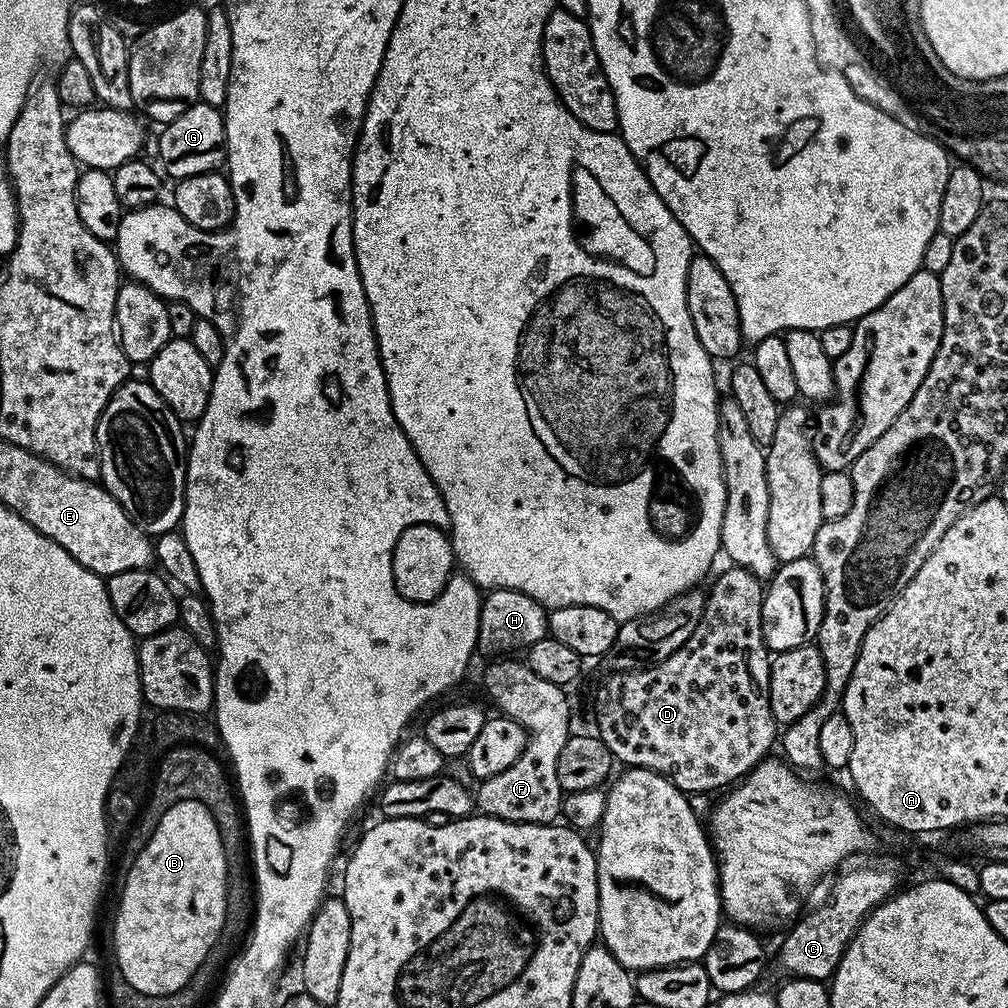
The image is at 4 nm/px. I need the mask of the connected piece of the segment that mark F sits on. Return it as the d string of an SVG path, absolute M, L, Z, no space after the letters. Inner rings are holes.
M496 658L492 661L493 664L489 666L484 672L484 688L488 691L488 696L497 704L499 711L503 715L510 717L514 722L518 722L523 726L524 731L528 734L528 741L522 750L522 754L514 762L514 766L506 766L506 770L502 770L502 774L494 774L494 778L489 780L479 781L478 787L474 792L474 804L477 809L485 816L493 816L499 820L509 820L510 822L518 822L519 824L550 824L553 823L561 815L562 812L562 793L560 790L560 783L558 782L558 754L562 754L562 746L566 746L570 735L568 729L568 696L563 687L554 682L546 682L546 678L538 678L538 674L534 674L534 670L530 670L530 666L523 660L506 660L510 658Z

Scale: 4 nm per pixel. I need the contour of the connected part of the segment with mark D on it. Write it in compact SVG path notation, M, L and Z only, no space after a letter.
M728 566L728 569L712 584L712 589L707 589L704 601L704 612L698 621L695 630L690 634L682 647L674 650L672 654L660 664L643 667L639 670L629 671L627 675L613 674L609 680L600 684L596 692L596 728L599 738L610 750L610 754L617 761L620 760L628 768L649 768L658 774L662 774L673 786L685 794L692 792L716 792L719 788L727 789L735 785L737 781L748 775L761 760L769 755L768 752L778 740L778 725L772 707L768 691L770 690L770 670L772 660L764 635L762 634L762 602L764 601L765 585L746 569Z

